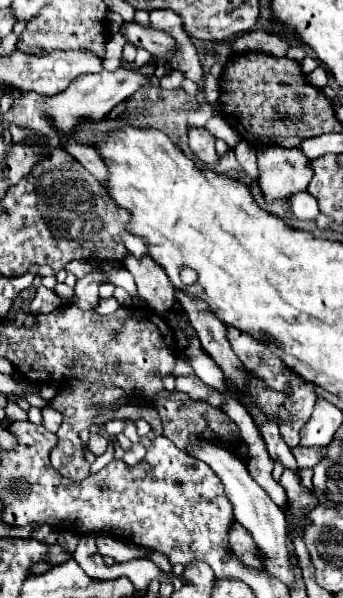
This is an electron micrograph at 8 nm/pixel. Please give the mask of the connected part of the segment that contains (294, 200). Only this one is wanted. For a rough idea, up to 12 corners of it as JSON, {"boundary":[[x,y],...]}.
{"boundary":[[309,191],[293,193],[291,209],[299,219],[319,215],[317,199]]}

